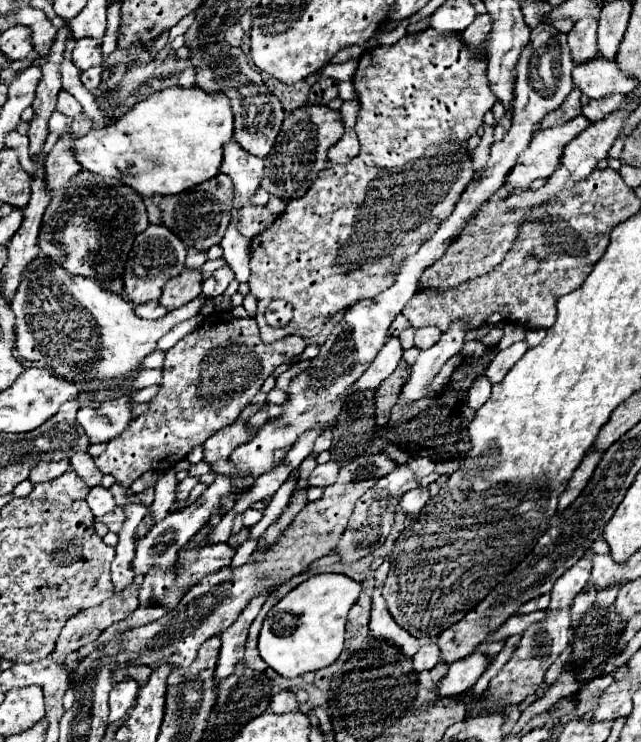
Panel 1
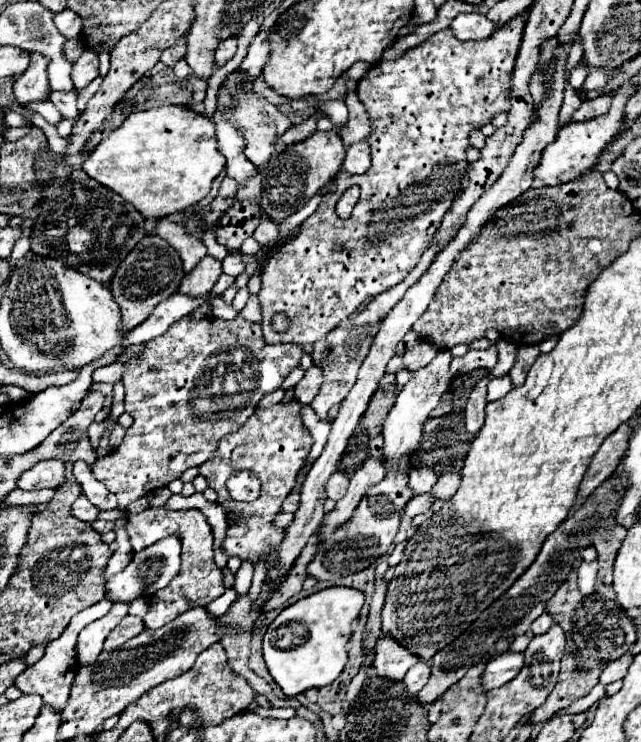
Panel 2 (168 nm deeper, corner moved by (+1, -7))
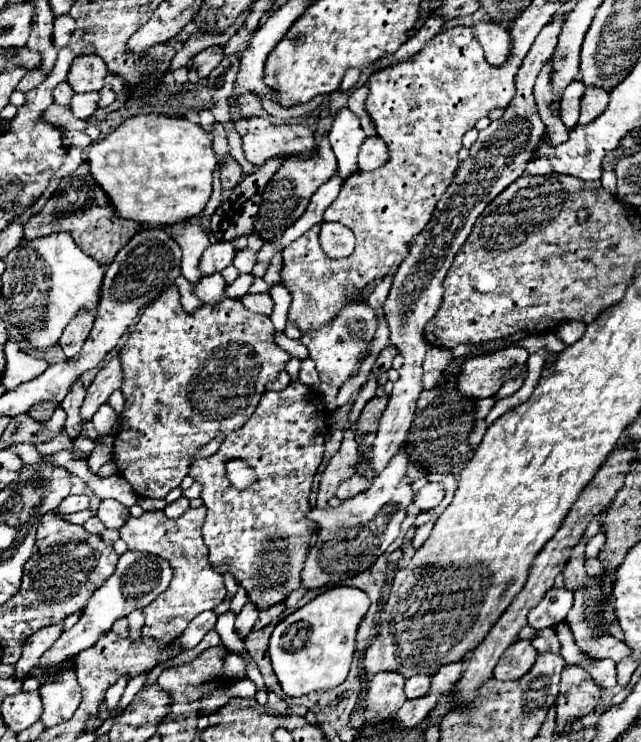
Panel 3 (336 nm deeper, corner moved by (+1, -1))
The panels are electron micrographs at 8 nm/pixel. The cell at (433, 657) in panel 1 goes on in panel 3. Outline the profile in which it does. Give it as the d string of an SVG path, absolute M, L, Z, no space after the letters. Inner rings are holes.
M415 674L411 678L405 680L405 694L407 698L419 698L423 694L427 694L427 686L429 686L431 678L427 678L427 674Z

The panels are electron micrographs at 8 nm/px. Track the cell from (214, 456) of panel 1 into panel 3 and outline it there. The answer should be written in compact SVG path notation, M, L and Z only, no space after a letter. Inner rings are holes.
M291 380L291 384L281 392L263 394L255 414L245 422L239 432L229 434L217 454L208 458L195 460L190 468L189 476L203 484L201 498L207 508L207 518L203 524L203 540L209 548L209 562L219 572L231 572L235 580L245 588L247 598L257 608L273 606L287 598L301 584L301 568L309 552L309 536L315 528L315 522L305 518L309 506L309 490L313 484L313 474L323 458L323 444L329 432L327 408L323 404L317 406L313 402L313 390L305 388L299 380ZM229 458L243 458L251 468L255 468L257 484L249 490L237 490L225 476L223 464Z

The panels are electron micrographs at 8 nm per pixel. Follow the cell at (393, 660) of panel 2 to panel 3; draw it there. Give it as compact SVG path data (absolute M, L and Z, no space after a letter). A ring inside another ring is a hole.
M379 672L371 678L367 700L365 700L367 722L371 724L383 722L391 718L395 710L399 710L399 706L403 706L403 702L407 700L403 692L403 684L405 684L405 678L393 672Z

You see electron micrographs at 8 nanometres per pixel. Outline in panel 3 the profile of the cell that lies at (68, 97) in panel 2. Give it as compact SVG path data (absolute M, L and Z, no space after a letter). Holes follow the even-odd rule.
M59 82L59 86L55 86L55 92L53 92L57 104L69 104L71 98L73 98L73 94L75 92L71 90L71 86L67 82Z

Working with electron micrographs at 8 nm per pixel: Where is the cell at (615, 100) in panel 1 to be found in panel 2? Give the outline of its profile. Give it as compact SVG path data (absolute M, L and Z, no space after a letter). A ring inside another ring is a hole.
M597 96L597 98L585 98L583 104L579 106L579 110L573 114L573 120L577 122L585 122L585 120L593 120L597 116L603 116L611 106L611 96Z

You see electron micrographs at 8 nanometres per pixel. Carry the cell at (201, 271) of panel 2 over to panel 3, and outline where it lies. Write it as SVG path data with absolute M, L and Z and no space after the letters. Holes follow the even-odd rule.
M213 242L201 256L201 262L199 262L201 274L209 276L227 268L235 258L235 250L237 248L233 242Z

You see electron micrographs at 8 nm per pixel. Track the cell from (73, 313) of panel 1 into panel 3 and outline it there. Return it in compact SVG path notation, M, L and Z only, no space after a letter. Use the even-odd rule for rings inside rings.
M67 232L21 242L9 252L5 264L7 268L3 272L1 292L5 314L11 324L19 328L23 342L27 342L37 354L45 354L59 344L59 338L73 316L99 306L105 272L73 242Z

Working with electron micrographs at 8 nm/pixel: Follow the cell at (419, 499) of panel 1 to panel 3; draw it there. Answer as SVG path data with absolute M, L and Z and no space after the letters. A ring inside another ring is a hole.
M429 482L419 490L419 494L413 498L413 502L417 504L417 508L429 510L429 508L435 508L443 500L443 496L445 496L445 492L443 492L441 484Z

